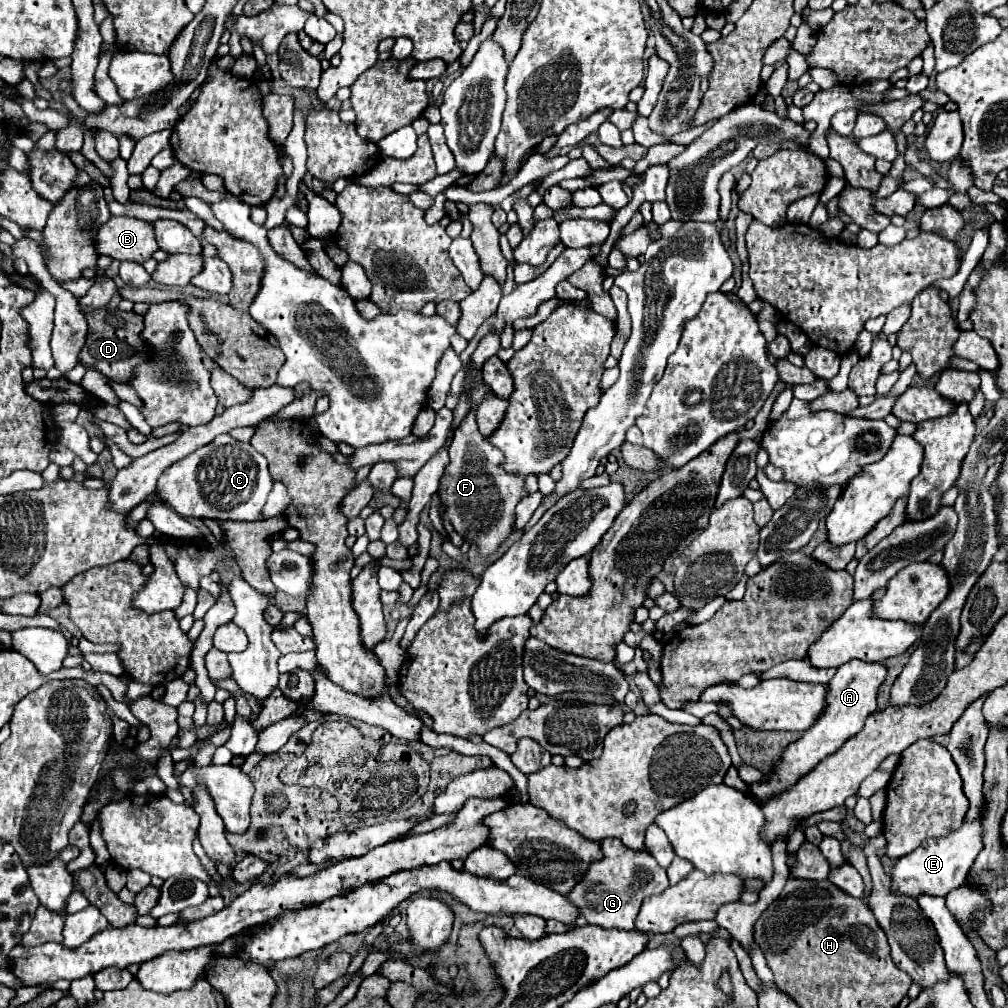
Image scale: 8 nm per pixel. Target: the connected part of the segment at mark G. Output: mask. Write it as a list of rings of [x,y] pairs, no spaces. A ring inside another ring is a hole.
[[[604,838],[600,840],[600,846],[604,850],[604,858],[588,866],[588,874],[584,874],[584,878],[566,894],[566,898],[578,906],[578,912],[588,920],[588,924],[632,930],[644,898],[662,894],[670,886],[666,870],[658,866],[658,862],[646,850],[632,850],[618,838]]]

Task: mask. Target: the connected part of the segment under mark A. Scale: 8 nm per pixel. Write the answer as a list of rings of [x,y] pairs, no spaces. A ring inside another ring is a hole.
[[[852,660],[852,662],[846,662],[844,666],[840,666],[838,672],[834,674],[834,678],[828,682],[828,696],[826,696],[828,706],[826,706],[824,714],[818,718],[818,722],[812,726],[812,730],[806,730],[800,740],[792,742],[784,750],[782,760],[776,762],[776,766],[774,766],[774,776],[770,776],[766,782],[750,784],[750,794],[758,800],[776,796],[776,794],[784,792],[788,786],[792,786],[794,782],[798,782],[800,776],[808,774],[812,770],[812,766],[816,766],[824,756],[834,754],[844,744],[844,740],[854,736],[864,726],[864,720],[876,710],[876,694],[878,694],[878,688],[882,686],[882,682],[886,680],[886,672],[888,670],[882,664],[860,662],[860,660]]]

